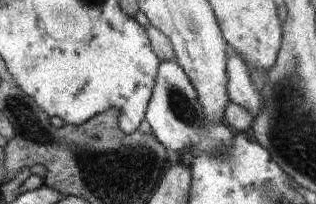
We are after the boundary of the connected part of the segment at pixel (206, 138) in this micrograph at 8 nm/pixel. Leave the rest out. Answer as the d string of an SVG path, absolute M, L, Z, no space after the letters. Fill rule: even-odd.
M176 61L160 63L145 118L160 144L168 150L178 152L181 156L186 151L191 153L192 150L199 150L201 155L218 152L216 149L218 146L220 150L226 150L232 146L232 138L234 138L232 132L222 122L214 124L204 118L196 89Z

